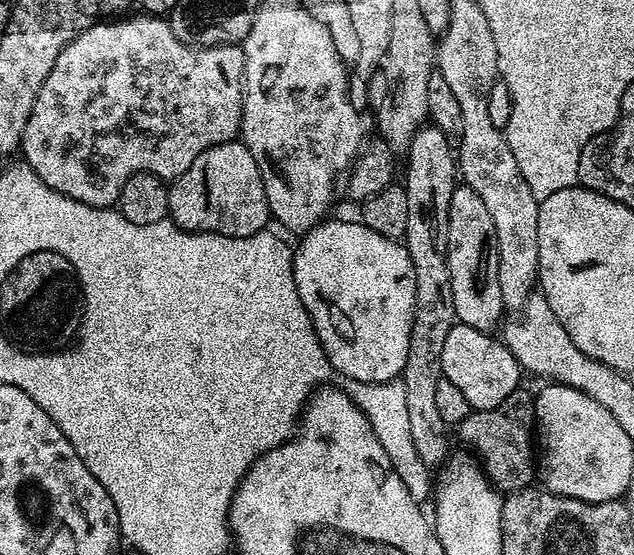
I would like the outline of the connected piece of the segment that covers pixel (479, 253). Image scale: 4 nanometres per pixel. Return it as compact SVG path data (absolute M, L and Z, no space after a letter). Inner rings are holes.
M457 185L454 197L450 197L448 264L457 320L470 325L470 329L495 332L506 315L502 289L498 285L498 237L494 233L490 209L486 209L482 197L478 197L472 187Z

